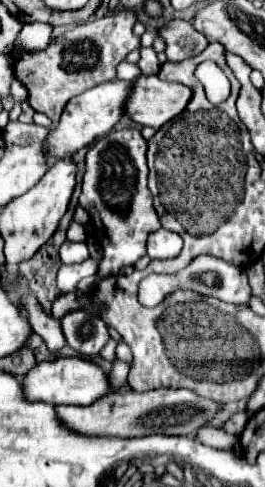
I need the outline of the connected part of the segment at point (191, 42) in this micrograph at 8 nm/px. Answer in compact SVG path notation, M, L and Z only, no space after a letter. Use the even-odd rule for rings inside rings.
M169 20L159 30L159 36L165 40L165 56L167 62L181 62L191 58L207 48L207 38L197 32L191 22L185 20Z

